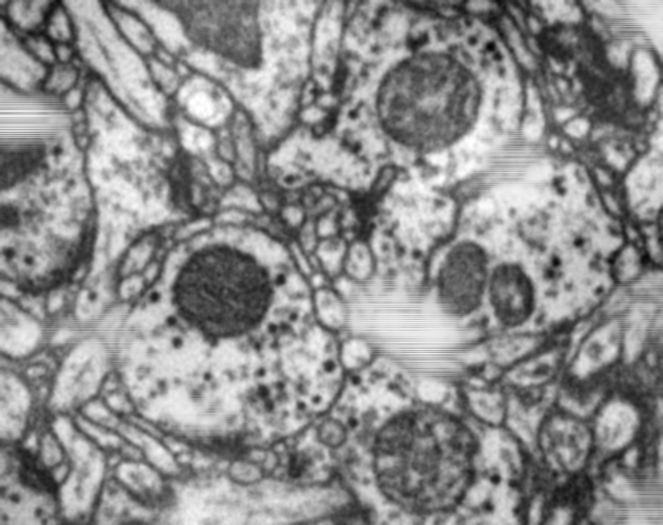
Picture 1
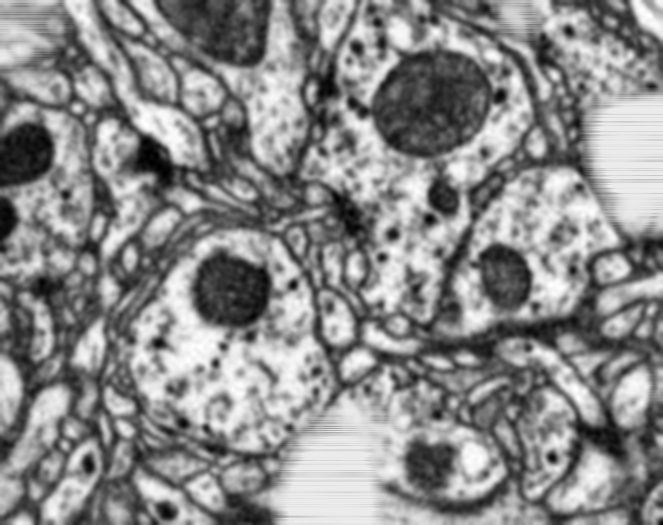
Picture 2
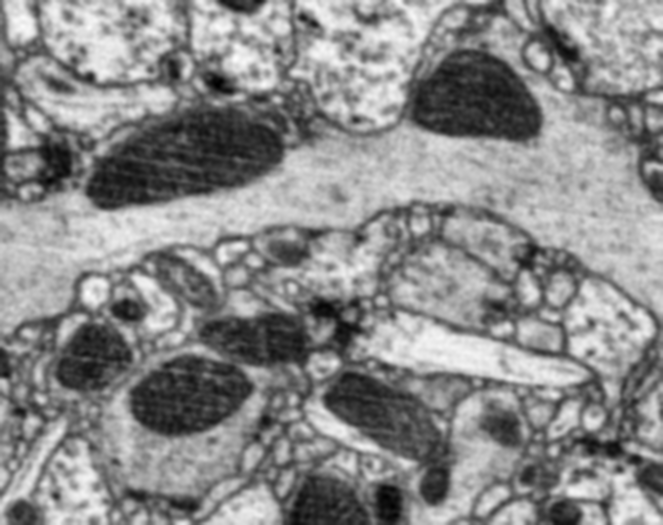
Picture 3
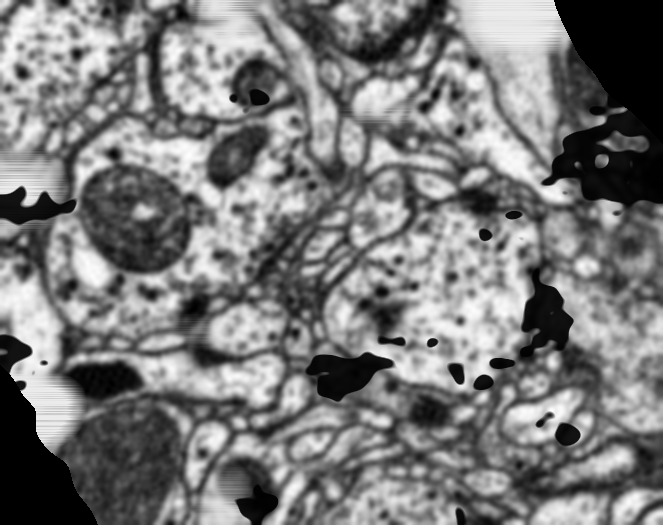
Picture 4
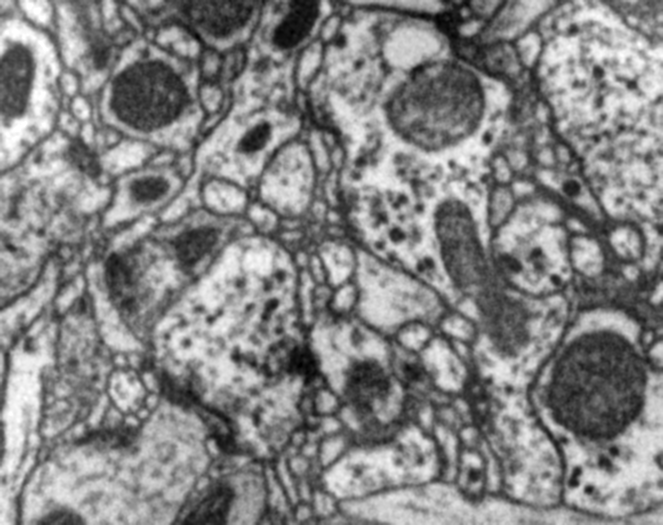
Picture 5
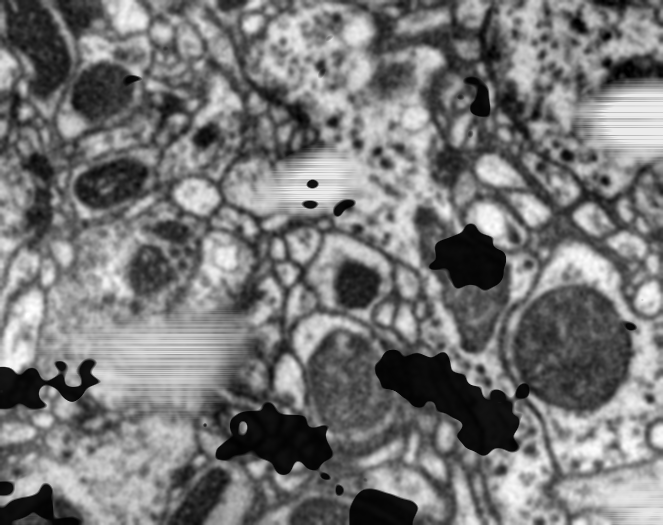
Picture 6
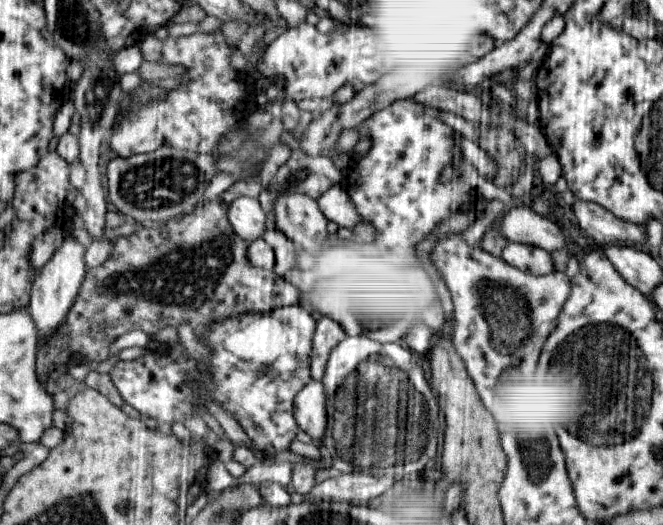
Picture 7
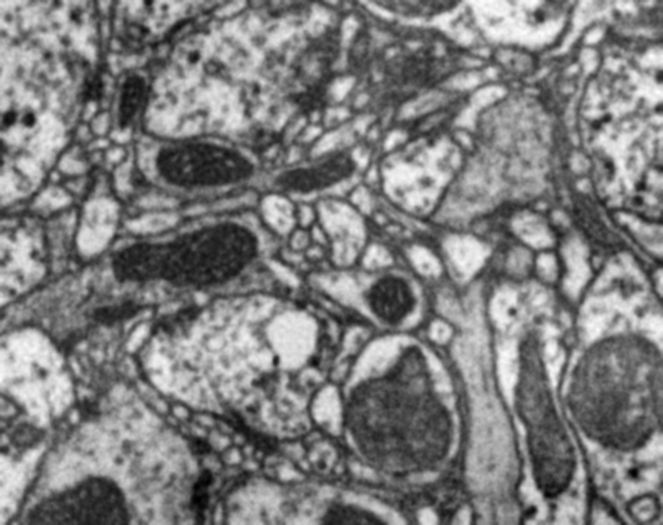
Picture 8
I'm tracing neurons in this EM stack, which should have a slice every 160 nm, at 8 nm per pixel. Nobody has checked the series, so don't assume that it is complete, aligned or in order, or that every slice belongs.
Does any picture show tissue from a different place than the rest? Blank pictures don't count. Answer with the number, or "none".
3

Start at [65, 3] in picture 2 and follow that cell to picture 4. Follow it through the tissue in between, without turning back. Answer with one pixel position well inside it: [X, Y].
[298, 390]

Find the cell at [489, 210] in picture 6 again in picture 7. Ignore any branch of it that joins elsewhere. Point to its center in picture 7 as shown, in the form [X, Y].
[525, 258]

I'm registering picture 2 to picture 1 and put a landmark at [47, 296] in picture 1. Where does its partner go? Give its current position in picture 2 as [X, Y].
[47, 296]

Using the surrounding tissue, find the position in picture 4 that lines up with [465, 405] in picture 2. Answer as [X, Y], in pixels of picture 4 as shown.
[397, 66]

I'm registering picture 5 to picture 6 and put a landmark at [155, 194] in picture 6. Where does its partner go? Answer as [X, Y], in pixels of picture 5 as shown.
[193, 201]

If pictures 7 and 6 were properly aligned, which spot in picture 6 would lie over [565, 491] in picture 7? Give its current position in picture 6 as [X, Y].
[547, 456]

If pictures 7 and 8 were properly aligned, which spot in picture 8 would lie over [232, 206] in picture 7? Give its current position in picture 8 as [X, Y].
[261, 194]

